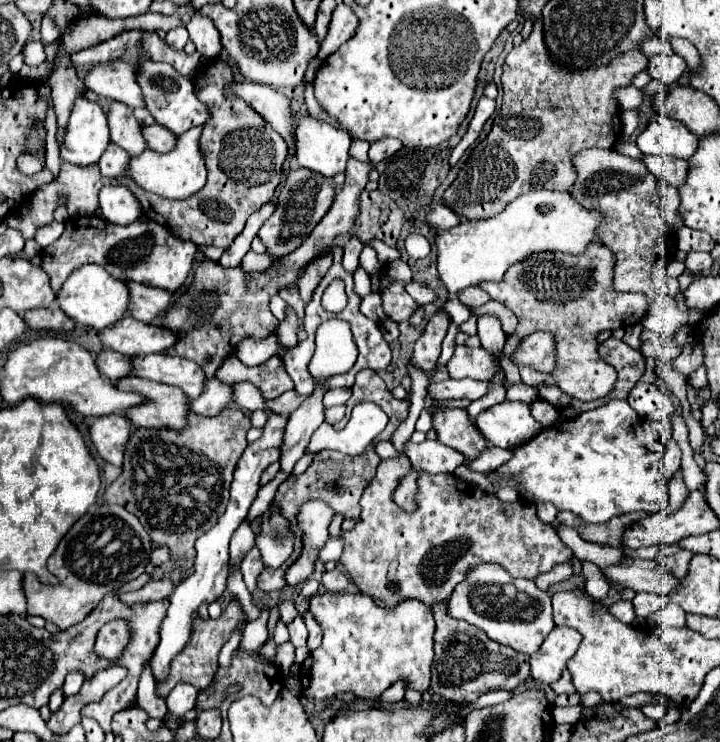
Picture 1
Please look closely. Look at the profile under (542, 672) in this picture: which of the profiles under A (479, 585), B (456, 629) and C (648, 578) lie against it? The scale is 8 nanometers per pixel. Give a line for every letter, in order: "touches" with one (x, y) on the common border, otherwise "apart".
A: touches (542, 641)
B: touches (529, 664)
C: apart

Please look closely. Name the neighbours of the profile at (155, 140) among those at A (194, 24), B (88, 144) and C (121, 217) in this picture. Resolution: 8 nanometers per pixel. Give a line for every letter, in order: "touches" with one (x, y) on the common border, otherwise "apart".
A: apart
B: apart
C: apart

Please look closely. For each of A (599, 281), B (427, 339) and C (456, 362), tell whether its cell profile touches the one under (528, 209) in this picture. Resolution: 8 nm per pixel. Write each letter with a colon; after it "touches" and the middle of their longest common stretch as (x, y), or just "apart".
A: touches (535, 252)
B: touches (445, 334)
C: touches (451, 355)

